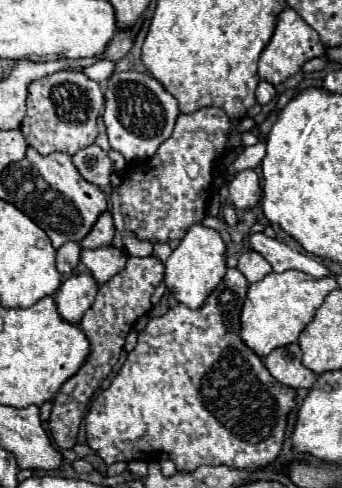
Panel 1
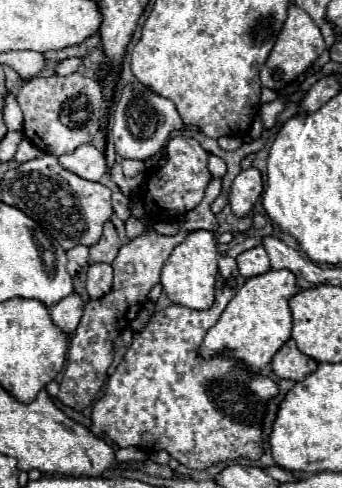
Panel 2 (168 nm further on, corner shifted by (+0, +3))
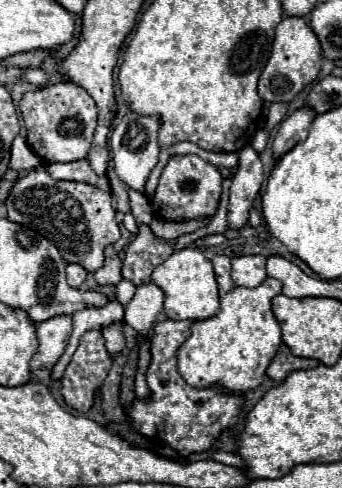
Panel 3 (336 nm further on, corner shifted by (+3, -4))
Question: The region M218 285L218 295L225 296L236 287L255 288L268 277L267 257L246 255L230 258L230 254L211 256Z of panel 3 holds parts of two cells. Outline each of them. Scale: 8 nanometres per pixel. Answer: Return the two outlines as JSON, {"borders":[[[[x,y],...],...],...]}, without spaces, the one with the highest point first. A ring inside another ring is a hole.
{"borders":[[[[223,253],[222,255],[211,256],[212,266],[216,276],[218,285],[218,295],[225,296],[231,290],[236,288],[231,276],[232,264],[230,254]]],[[[246,255],[231,259],[231,276],[236,287],[255,288],[268,277],[266,274],[267,257]]]]}

